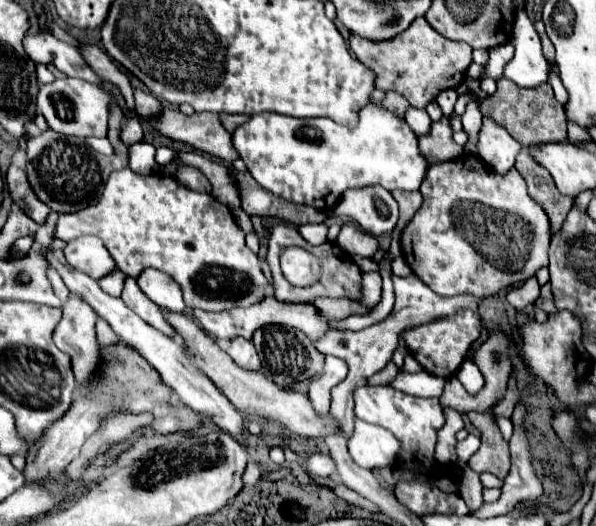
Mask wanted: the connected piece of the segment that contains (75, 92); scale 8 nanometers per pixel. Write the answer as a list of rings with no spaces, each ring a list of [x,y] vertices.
[[[63,77],[55,79],[53,83],[39,85],[37,93],[37,107],[47,119],[47,125],[63,135],[75,137],[105,137],[107,135],[107,119],[109,119],[109,101],[111,95],[105,87],[91,85],[83,79]]]

